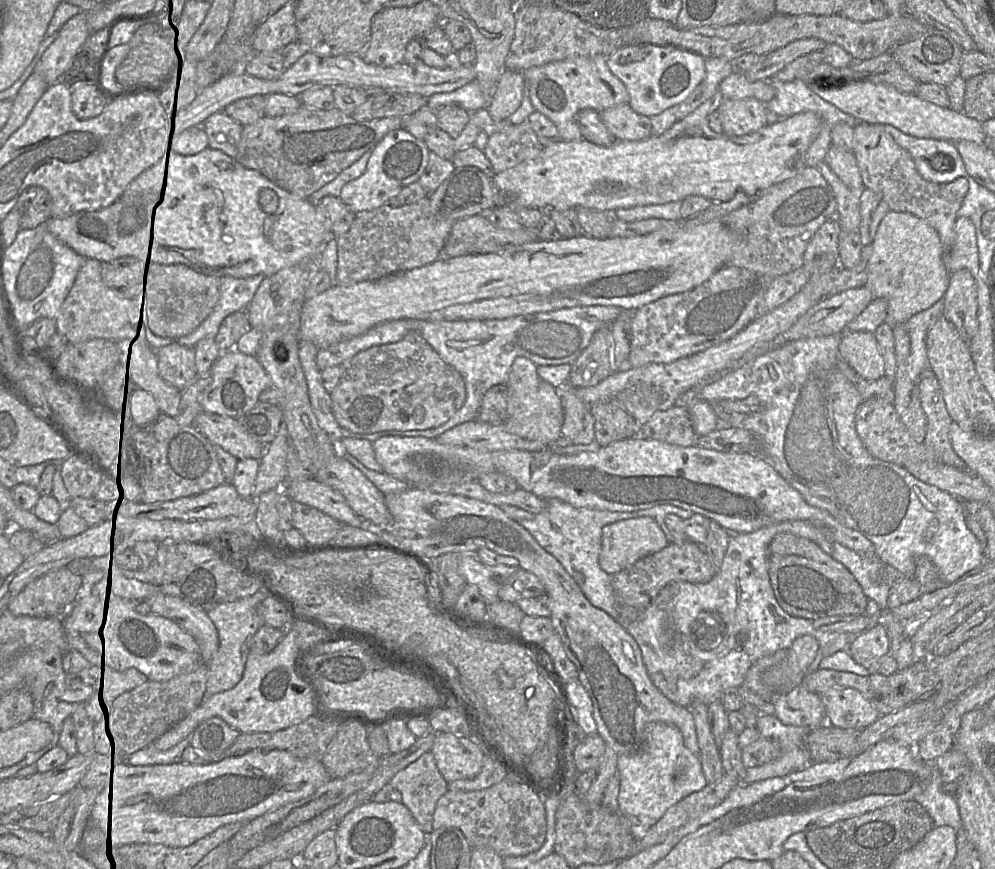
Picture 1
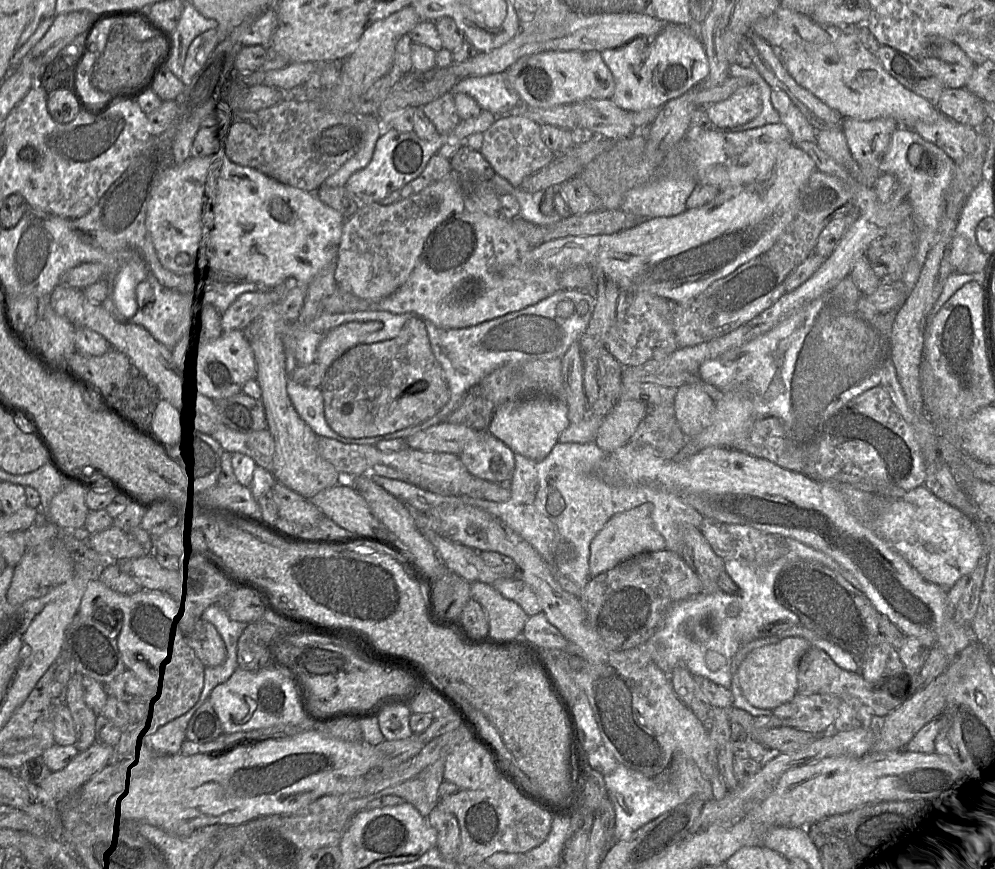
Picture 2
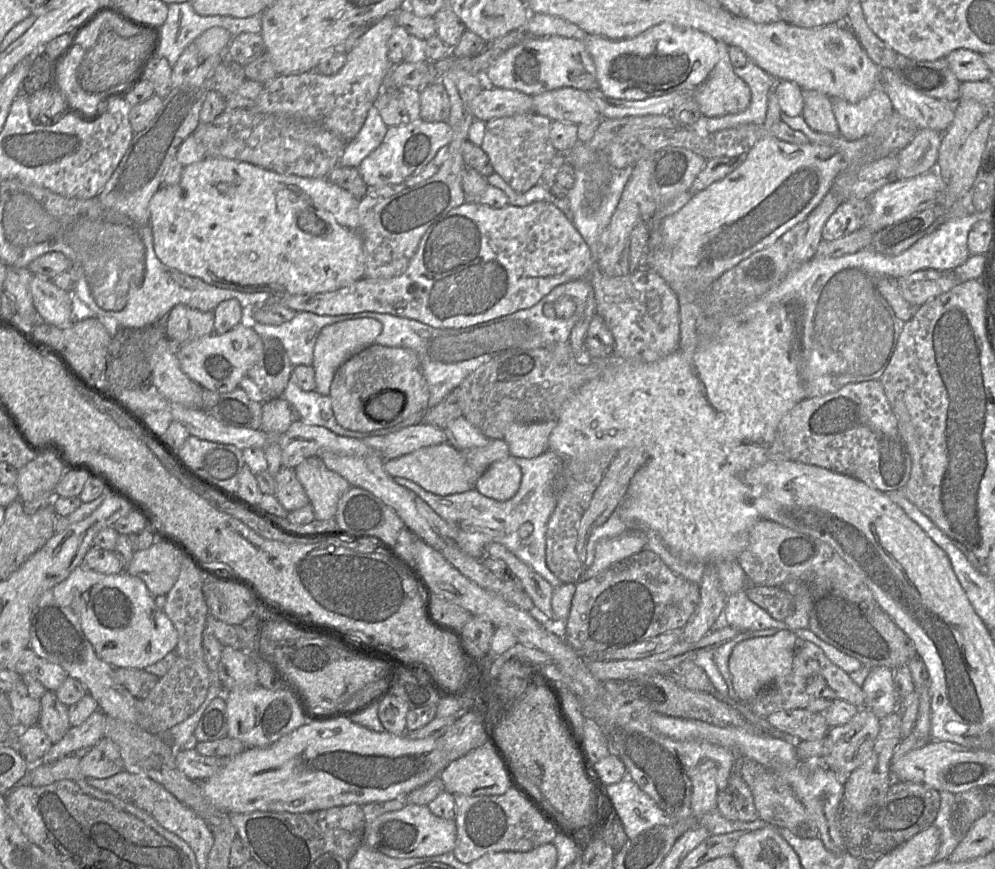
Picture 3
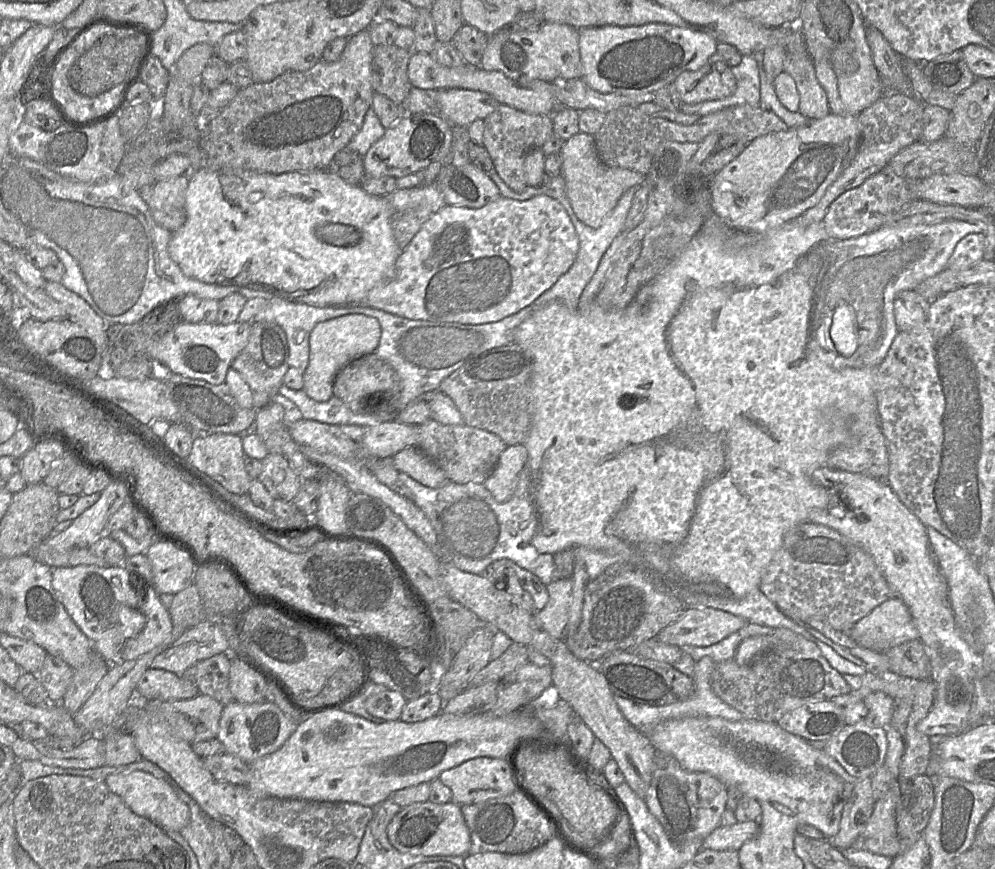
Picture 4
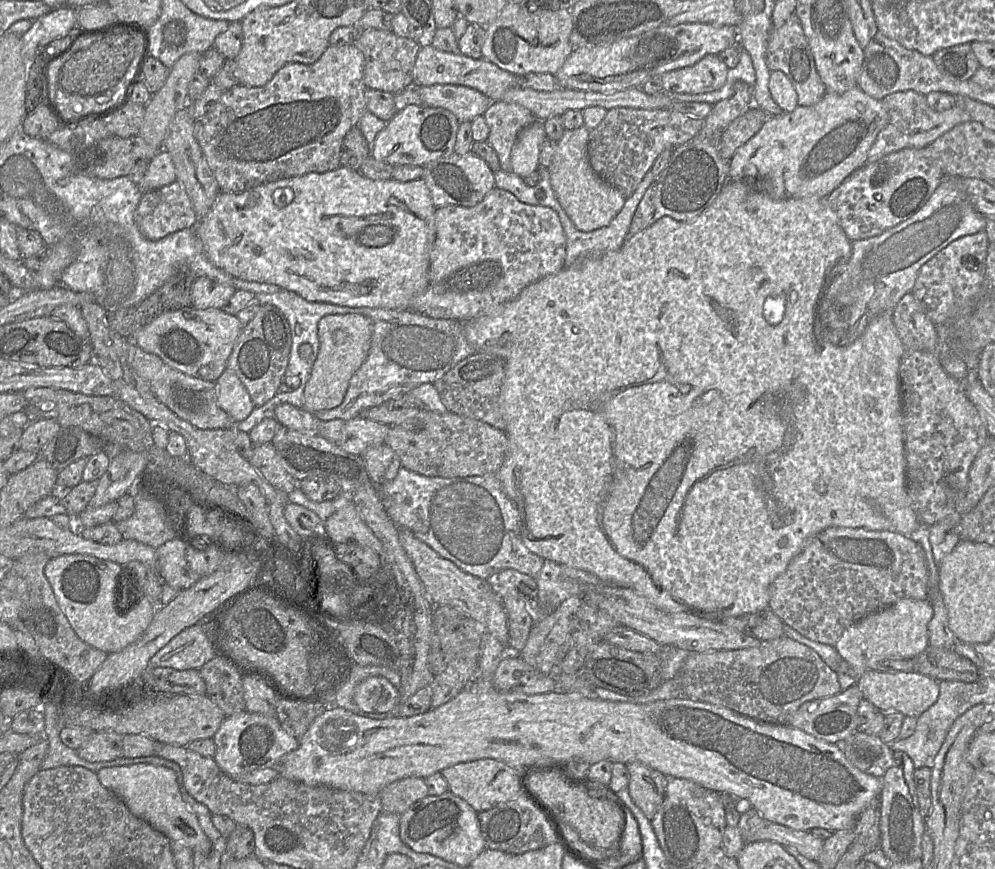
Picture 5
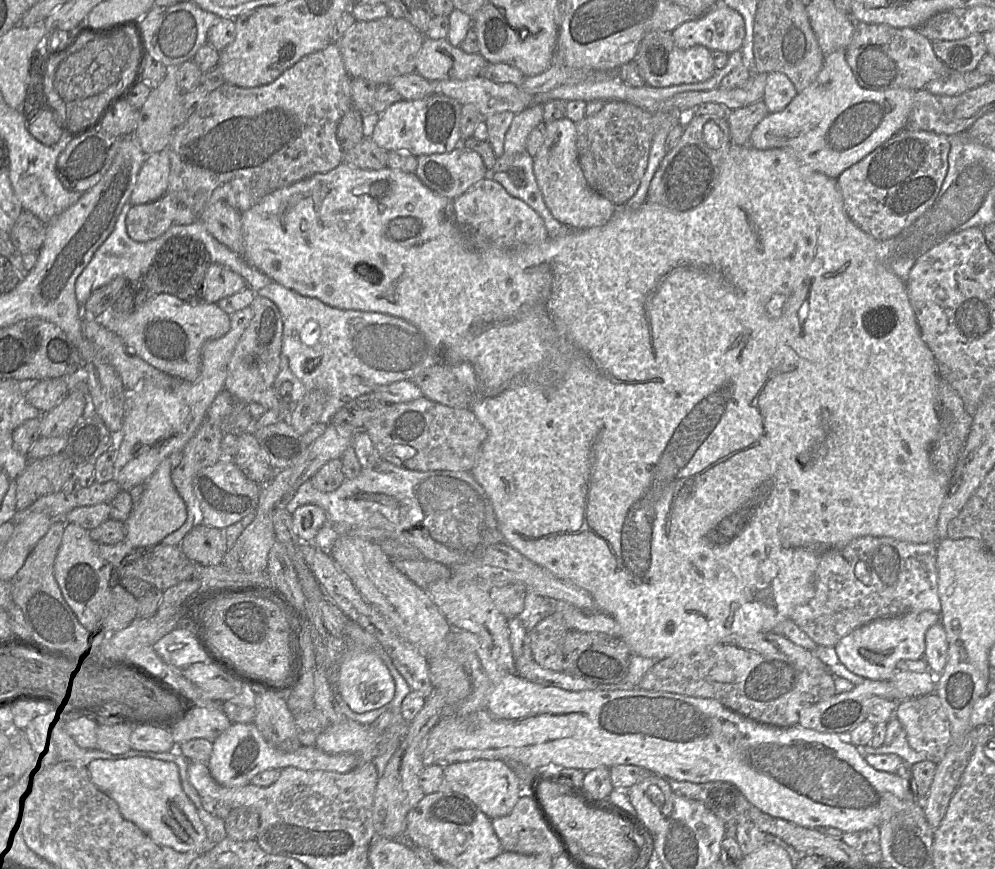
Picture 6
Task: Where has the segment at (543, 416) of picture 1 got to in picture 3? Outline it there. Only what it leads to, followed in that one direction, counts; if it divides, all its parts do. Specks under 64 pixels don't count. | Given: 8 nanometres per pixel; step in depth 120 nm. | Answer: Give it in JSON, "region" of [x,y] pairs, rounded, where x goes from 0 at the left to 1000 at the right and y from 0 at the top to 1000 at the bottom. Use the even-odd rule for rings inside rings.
{"region":[[[561,483],[540,487],[517,487],[507,499],[506,506],[512,514],[514,525],[537,527],[551,517],[552,502]]]}

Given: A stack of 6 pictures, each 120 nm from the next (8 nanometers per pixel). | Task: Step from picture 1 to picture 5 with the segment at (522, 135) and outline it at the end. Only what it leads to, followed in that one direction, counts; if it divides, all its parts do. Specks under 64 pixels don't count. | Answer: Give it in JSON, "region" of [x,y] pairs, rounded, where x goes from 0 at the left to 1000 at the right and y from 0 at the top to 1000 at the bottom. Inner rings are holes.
{"region":[[[498,116],[484,135],[491,147],[489,165],[496,171],[503,194],[515,198],[514,173],[524,151],[540,137],[531,125],[521,120]]]}

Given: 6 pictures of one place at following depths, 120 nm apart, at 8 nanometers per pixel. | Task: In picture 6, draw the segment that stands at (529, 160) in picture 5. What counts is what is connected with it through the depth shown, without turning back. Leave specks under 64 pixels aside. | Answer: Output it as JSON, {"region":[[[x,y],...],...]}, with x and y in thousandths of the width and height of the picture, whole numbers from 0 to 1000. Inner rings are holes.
{"region":[[[546,121],[536,122],[518,132],[508,155],[507,176],[520,178],[529,174],[529,163],[534,151],[546,143]]]}

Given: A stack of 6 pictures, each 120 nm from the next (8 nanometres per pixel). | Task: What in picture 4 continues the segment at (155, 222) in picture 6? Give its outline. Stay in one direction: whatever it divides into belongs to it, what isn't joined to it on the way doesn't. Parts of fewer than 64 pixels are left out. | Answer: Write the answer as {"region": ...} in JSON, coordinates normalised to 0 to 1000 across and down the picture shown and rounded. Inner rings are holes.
{"region":[[[178,203],[155,209],[140,219],[156,255],[169,266],[176,266],[187,253],[189,211],[189,203]]]}

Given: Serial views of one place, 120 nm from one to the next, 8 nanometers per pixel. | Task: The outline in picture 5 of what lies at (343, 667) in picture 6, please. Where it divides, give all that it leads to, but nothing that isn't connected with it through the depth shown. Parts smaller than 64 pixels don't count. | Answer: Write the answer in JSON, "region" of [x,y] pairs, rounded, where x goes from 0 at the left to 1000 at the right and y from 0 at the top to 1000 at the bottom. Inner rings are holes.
{"region":[[[374,778],[356,793],[355,804],[369,820],[391,820],[400,809],[401,793],[386,779]]]}

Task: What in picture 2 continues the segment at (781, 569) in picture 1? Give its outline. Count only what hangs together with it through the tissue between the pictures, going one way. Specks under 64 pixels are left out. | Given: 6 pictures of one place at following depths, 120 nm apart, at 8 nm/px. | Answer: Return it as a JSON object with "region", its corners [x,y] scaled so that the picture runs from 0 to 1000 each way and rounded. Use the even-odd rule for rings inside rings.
{"region":[[[801,643],[790,649],[780,667],[779,685],[788,699],[803,710],[809,723],[858,755],[867,755],[874,746],[886,740],[892,740],[902,749],[912,734],[880,701],[866,679],[843,658],[819,646]]]}

